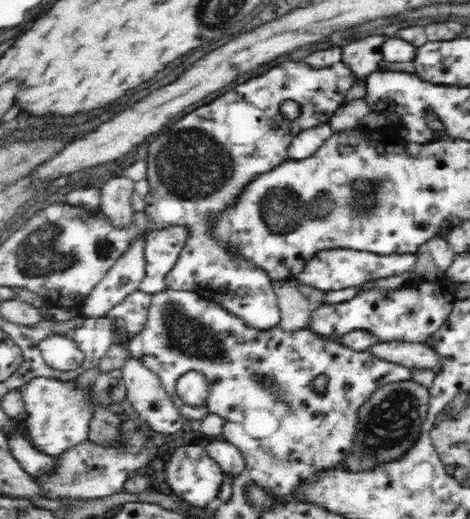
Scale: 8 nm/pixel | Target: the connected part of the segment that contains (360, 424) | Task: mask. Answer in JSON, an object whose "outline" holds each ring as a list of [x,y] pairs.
{"outline":[[[413,380],[391,381],[375,389],[356,412],[353,441],[341,455],[339,465],[350,472],[362,472],[402,458],[420,438],[421,423],[427,417],[429,397],[428,388]]]}

